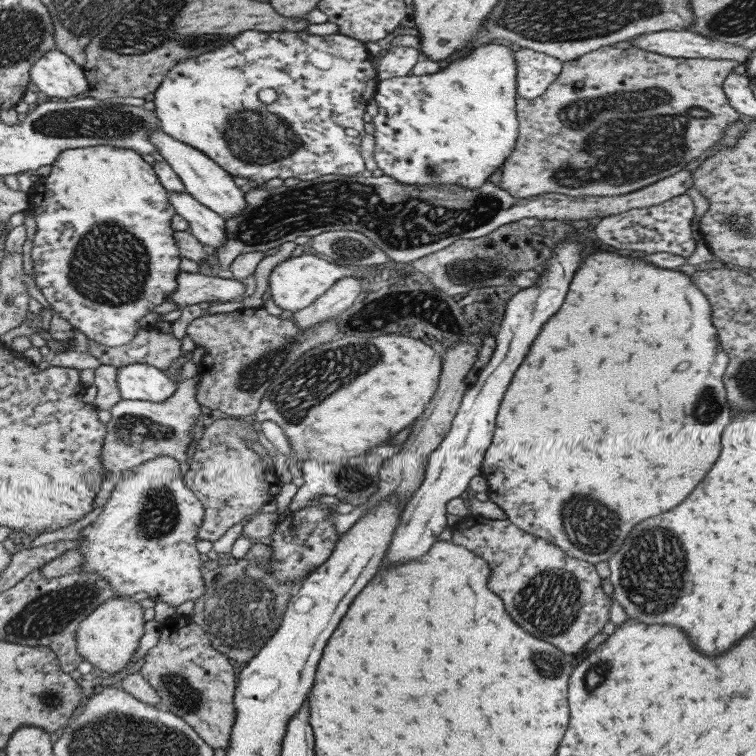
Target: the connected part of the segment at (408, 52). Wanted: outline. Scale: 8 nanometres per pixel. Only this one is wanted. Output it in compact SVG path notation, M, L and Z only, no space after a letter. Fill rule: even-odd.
M409 46L389 47L378 62L376 75L378 79L405 76L417 60L420 60L420 51Z

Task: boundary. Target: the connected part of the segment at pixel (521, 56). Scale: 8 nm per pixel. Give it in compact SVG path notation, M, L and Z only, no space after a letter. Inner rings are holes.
M531 49L513 52L515 58L515 84L517 98L533 101L543 94L547 86L561 72L562 62L545 53Z

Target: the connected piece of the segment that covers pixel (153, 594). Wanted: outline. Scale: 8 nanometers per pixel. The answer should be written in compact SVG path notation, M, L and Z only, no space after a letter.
M161 455L155 458L147 459L147 461L137 465L131 474L125 475L119 478L119 481L109 495L107 495L104 505L102 506L102 512L85 527L79 530L79 536L82 540L79 540L79 553L83 555L83 564L81 564L80 570L87 573L97 573L100 578L103 578L110 584L112 590L118 593L120 597L132 597L135 593L145 592L153 599L155 603L163 602L171 607L177 607L187 600L192 600L195 603L196 598L203 597L205 586L201 577L201 569L199 566L203 563L199 559L199 552L195 549L194 541L196 539L196 532L201 525L203 509L199 499L184 485L182 481L182 473L179 466L179 461L175 461L173 457L169 455Z

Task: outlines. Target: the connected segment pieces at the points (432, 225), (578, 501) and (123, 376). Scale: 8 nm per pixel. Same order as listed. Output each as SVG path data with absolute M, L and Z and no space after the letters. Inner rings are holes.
M679 171L662 178L653 184L634 190L630 193L602 197L571 197L559 193L541 194L529 198L513 198L506 190L501 190L489 180L483 182L475 190L465 190L461 186L439 184L438 186L405 186L389 176L373 177L370 174L358 175L326 175L313 180L299 181L291 187L281 185L277 188L265 187L250 188L245 194L245 210L235 214L233 218L225 218L223 228L226 234L225 245L219 246L211 257L217 262L217 269L228 270L230 262L241 253L265 252L281 244L292 242L299 236L309 237L321 232L335 230L351 230L363 234L383 251L385 256L393 262L411 263L417 258L433 254L453 242L464 239L475 239L493 233L496 228L508 222L515 222L522 218L540 218L547 220L560 220L582 222L589 218L603 218L611 214L619 214L631 208L647 208L657 206L665 200L685 194L692 187L690 171Z
M596 249L583 255L579 266L581 268L575 272L569 284L563 306L541 326L541 332L533 340L527 356L507 386L494 418L495 430L481 463L480 475L487 482L488 499L503 510L509 522L533 536L551 542L568 557L594 565L609 560L621 548L623 540L637 522L671 510L687 494L691 494L691 490L697 486L697 482L703 480L719 456L721 432L729 424L733 412L732 406L729 408L725 400L721 382L728 363L727 353L721 348L716 330L711 324L711 306L690 277L671 269L657 270L659 266L641 262L637 258L623 258L613 252L607 254L605 249Z
M127 364L117 368L115 375L121 399L163 402L177 388L162 370L148 364Z

